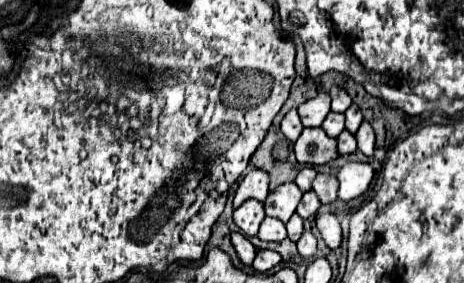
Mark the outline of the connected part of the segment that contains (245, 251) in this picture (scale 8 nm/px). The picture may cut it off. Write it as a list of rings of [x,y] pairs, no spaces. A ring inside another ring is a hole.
[[[234,232],[232,234],[232,246],[238,254],[238,260],[244,264],[244,266],[250,266],[252,264],[252,258],[256,256],[256,250],[254,246],[250,244],[250,240],[246,240],[240,232]]]

